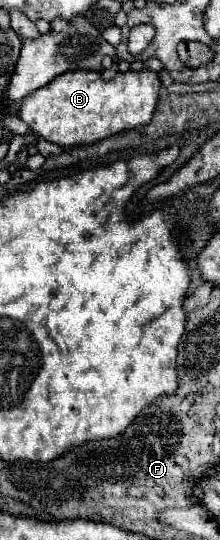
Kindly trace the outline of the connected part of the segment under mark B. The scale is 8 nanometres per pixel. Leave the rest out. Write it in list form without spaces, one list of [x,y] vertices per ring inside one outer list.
[[[75,70],[57,76],[45,88],[21,100],[19,118],[31,132],[57,146],[93,144],[113,134],[149,124],[155,112],[161,80],[157,72],[119,72],[113,80],[103,80],[99,72]]]

